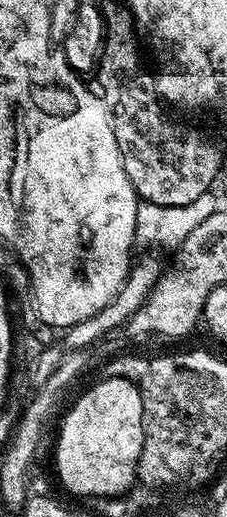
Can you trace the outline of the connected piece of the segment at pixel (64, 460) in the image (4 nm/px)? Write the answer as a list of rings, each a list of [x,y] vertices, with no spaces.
[[[104,379],[95,381],[95,386],[71,408],[67,409],[64,414],[66,423],[62,426],[62,431],[58,434],[58,478],[71,490],[74,494],[86,494],[85,496],[99,496],[102,498],[117,498],[125,495],[131,487],[135,485],[136,475],[139,473],[139,445],[140,445],[140,409],[139,409],[139,393],[132,388],[130,382],[126,380]]]

